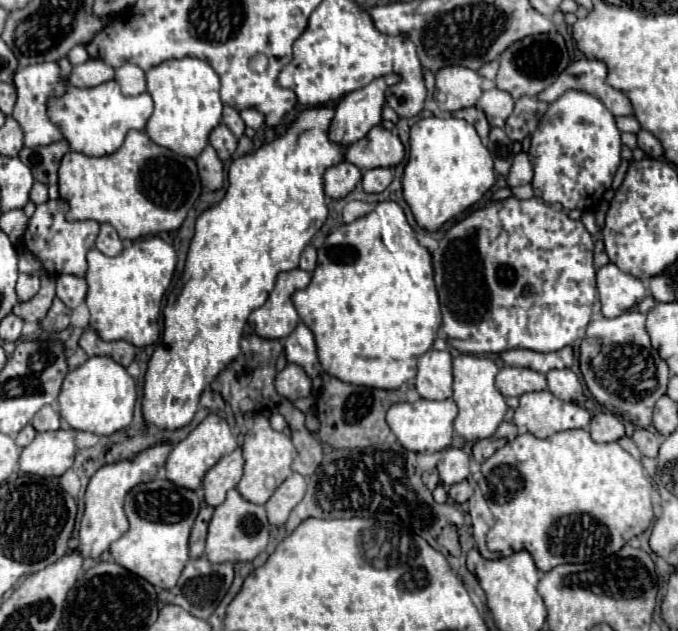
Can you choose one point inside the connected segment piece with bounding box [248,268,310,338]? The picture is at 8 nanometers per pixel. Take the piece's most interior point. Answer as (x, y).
(276, 319)

